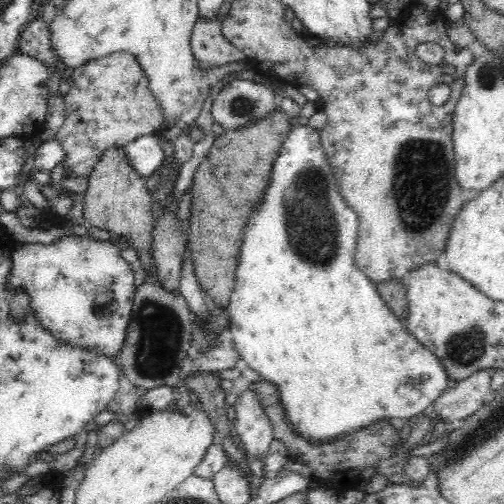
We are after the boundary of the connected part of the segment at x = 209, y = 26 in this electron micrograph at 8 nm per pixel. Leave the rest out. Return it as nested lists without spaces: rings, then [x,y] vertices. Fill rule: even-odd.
[[[218,15],[211,20],[198,18],[190,36],[190,47],[201,70],[240,62],[245,54],[225,39]]]

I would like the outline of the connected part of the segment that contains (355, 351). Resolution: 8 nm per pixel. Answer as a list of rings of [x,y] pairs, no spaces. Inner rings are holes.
[[[309,125],[291,127],[291,132],[284,140],[280,153],[272,164],[270,182],[260,198],[261,202],[251,212],[242,230],[242,240],[239,242],[239,262],[235,270],[235,302],[228,308],[228,330],[232,333],[234,349],[252,370],[256,370],[263,380],[277,386],[281,403],[285,408],[285,417],[291,427],[306,440],[313,442],[328,442],[340,438],[360,428],[370,426],[378,420],[394,421],[397,419],[413,420],[420,412],[426,410],[445,390],[454,384],[446,374],[442,363],[430,350],[422,347],[406,329],[406,323],[401,321],[382,300],[376,284],[357,267],[355,254],[357,247],[358,216],[350,209],[339,195],[333,168],[326,160],[320,141],[320,131]]]

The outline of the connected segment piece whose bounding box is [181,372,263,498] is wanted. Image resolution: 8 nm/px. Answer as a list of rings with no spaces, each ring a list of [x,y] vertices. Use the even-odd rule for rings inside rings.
[[[204,372],[204,374],[194,374],[194,376],[188,376],[181,383],[187,386],[187,390],[192,392],[199,406],[209,416],[210,422],[214,427],[212,442],[223,447],[227,460],[226,464],[235,464],[239,470],[247,474],[250,496],[254,498],[254,494],[258,492],[258,488],[260,488],[263,480],[250,473],[250,467],[246,463],[244,452],[236,448],[232,441],[232,436],[230,435],[232,419],[224,405],[227,395],[226,391],[222,390],[220,385],[218,385],[222,378],[219,378],[217,373]]]

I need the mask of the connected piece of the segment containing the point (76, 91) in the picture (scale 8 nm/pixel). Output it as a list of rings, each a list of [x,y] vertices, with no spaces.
[[[114,52],[114,54],[83,63],[82,66],[74,69],[70,79],[74,81],[74,84],[68,94],[62,96],[66,118],[56,134],[66,154],[63,163],[66,177],[84,176],[88,178],[101,155],[114,146],[124,148],[130,165],[142,178],[156,171],[164,160],[164,152],[157,136],[162,130],[164,120],[162,110],[164,109],[152,97],[148,77],[142,71],[141,64],[138,64],[138,61],[129,52]]]

